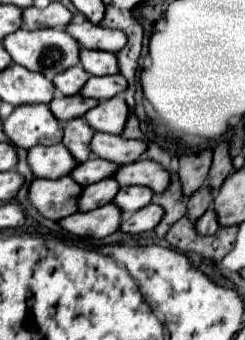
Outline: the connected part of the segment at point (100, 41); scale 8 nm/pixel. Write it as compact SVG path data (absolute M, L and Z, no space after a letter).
M89 21L83 23L71 23L65 27L69 35L73 35L85 49L101 49L101 51L111 51L117 53L121 47L125 47L127 39L125 33L119 29L109 29L101 25L93 25Z

